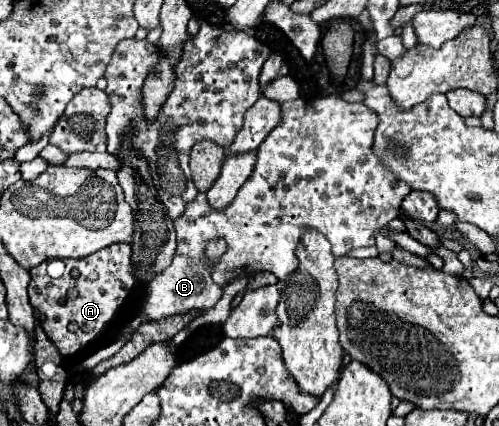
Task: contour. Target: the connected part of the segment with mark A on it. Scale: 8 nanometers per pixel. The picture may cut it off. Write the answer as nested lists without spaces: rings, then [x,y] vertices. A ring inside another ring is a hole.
[[[112,244],[86,258],[64,260],[66,272],[58,280],[46,274],[46,264],[48,262],[42,262],[30,270],[30,304],[34,306],[34,312],[42,316],[42,328],[52,344],[60,350],[60,354],[74,356],[100,336],[100,332],[112,322],[132,292],[136,284],[132,250],[128,244]]]

